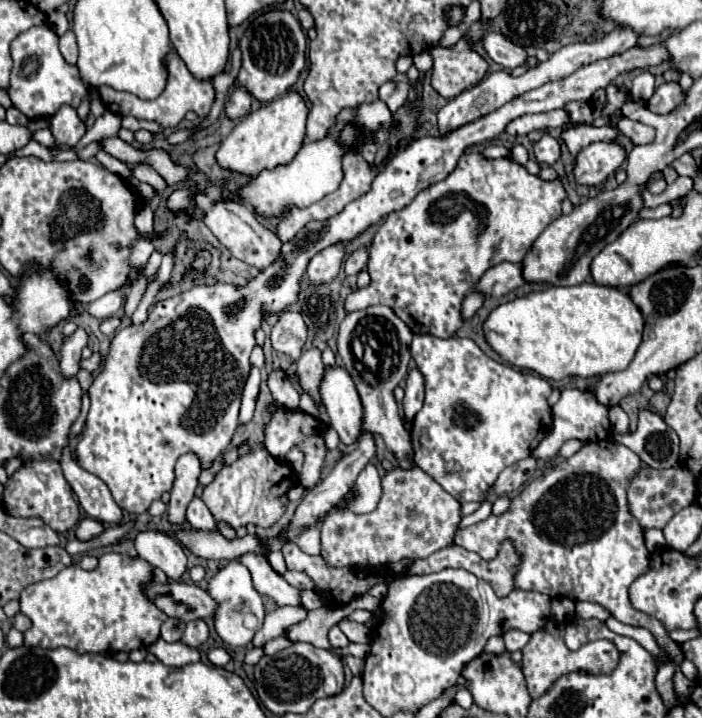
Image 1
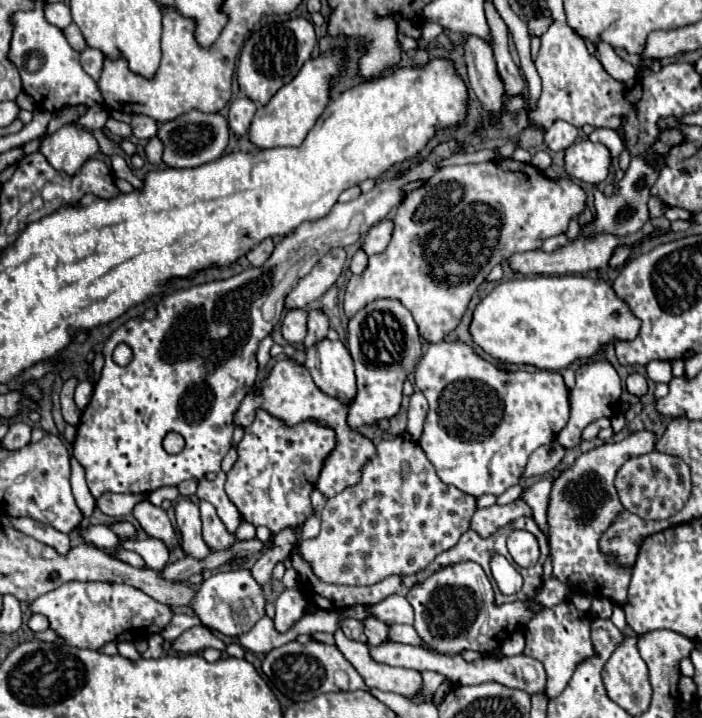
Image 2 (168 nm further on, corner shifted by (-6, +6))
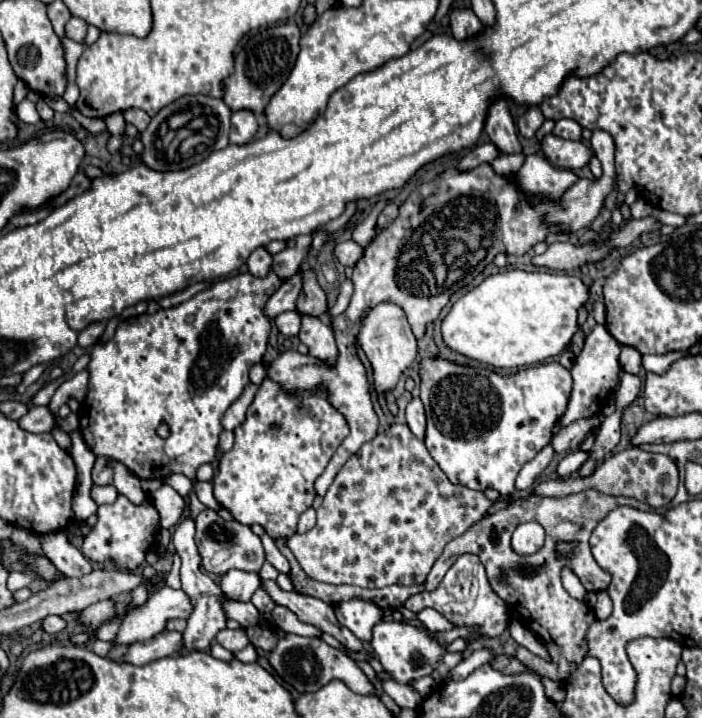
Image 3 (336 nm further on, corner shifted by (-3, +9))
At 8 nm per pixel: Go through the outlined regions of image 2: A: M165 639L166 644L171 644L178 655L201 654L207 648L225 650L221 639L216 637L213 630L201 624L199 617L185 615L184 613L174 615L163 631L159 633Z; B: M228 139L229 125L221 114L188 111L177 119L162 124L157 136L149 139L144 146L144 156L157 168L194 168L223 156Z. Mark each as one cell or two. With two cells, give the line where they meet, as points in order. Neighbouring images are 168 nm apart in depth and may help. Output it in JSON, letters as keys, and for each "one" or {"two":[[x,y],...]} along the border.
{"A":{"two":[[201,624],[187,628],[170,643]]},"B":{"two":[[156,136],[164,146],[162,154],[164,165]]}}

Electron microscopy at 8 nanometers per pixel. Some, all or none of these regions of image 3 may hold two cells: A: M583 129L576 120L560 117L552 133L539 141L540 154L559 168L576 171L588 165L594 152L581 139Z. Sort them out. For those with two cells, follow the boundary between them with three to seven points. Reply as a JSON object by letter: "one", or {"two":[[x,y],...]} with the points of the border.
{"A":{"two":[[551,133],[565,139],[581,141]]}}

